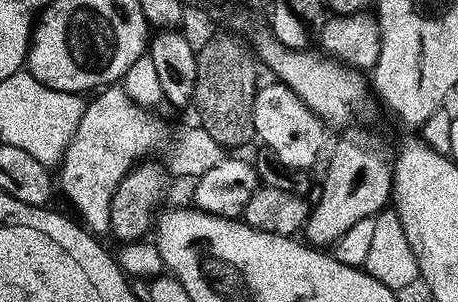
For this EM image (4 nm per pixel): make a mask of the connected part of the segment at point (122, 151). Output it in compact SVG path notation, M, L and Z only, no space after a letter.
M109 85L96 97L85 106L81 123L58 164L58 187L72 202L83 226L93 235L104 237L111 229L110 207L115 190L128 172L147 156L144 154L159 145L164 127L151 115L151 110L131 99L123 86Z

